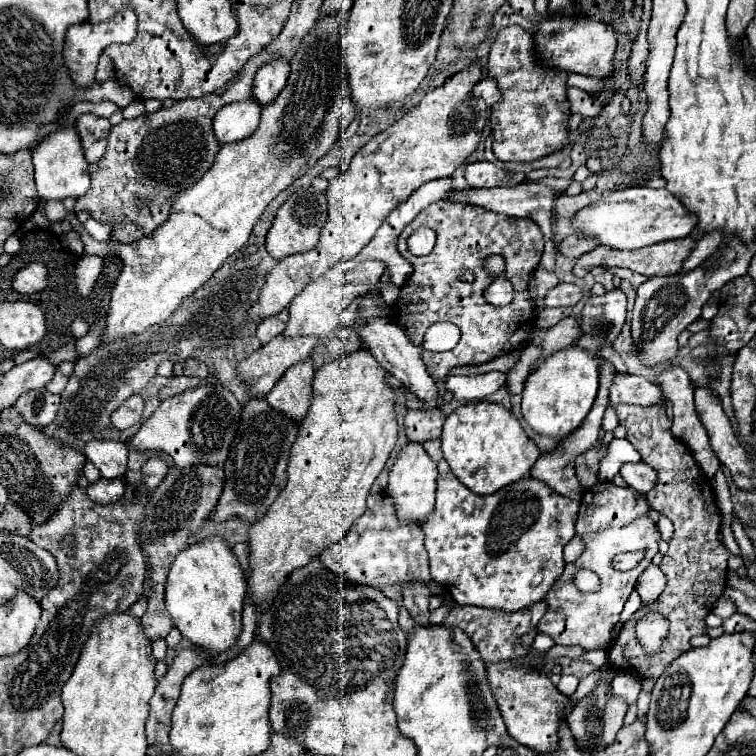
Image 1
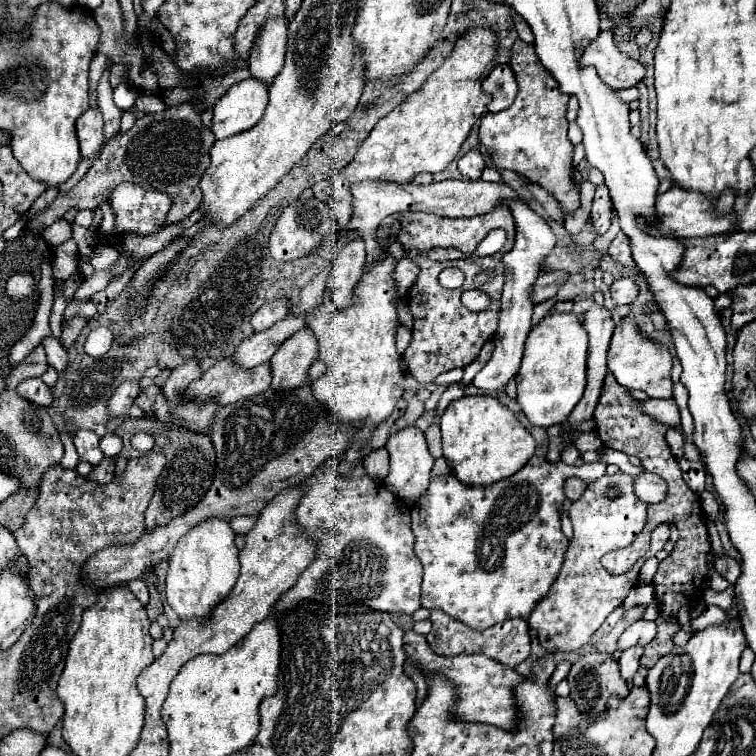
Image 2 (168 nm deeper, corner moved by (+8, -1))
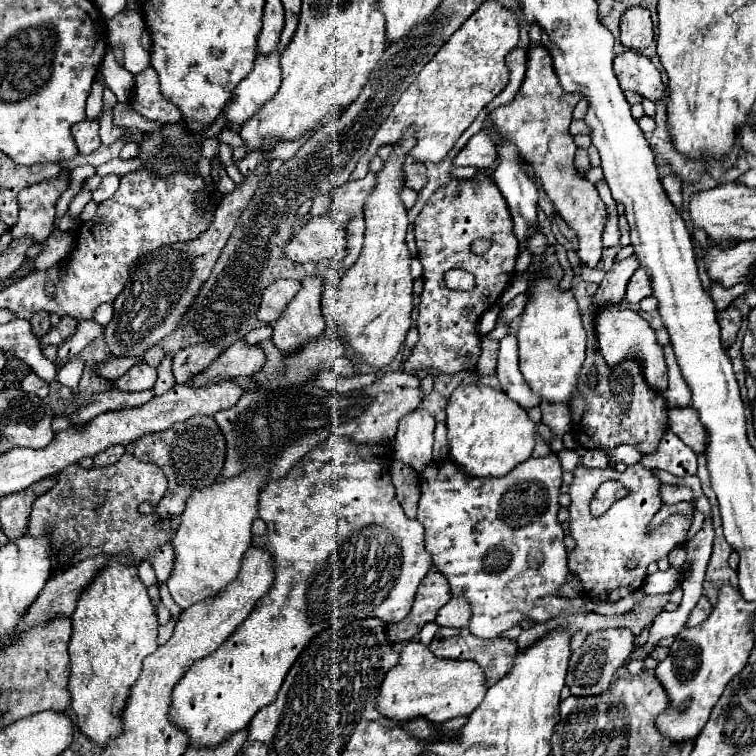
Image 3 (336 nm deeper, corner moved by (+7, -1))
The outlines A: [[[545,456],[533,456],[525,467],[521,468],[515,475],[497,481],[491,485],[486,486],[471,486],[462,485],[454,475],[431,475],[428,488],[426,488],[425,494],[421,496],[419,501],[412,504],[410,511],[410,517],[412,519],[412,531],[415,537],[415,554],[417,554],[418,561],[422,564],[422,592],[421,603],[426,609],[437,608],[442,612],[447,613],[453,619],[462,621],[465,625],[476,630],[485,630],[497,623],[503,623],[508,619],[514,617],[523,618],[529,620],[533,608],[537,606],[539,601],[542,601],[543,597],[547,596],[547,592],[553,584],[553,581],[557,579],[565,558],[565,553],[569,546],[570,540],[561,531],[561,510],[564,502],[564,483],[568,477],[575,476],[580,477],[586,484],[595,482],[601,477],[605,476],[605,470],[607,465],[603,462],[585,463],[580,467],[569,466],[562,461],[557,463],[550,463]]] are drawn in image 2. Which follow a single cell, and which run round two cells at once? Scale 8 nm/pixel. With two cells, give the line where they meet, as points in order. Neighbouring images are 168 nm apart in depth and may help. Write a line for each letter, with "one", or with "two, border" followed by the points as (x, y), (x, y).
A: one

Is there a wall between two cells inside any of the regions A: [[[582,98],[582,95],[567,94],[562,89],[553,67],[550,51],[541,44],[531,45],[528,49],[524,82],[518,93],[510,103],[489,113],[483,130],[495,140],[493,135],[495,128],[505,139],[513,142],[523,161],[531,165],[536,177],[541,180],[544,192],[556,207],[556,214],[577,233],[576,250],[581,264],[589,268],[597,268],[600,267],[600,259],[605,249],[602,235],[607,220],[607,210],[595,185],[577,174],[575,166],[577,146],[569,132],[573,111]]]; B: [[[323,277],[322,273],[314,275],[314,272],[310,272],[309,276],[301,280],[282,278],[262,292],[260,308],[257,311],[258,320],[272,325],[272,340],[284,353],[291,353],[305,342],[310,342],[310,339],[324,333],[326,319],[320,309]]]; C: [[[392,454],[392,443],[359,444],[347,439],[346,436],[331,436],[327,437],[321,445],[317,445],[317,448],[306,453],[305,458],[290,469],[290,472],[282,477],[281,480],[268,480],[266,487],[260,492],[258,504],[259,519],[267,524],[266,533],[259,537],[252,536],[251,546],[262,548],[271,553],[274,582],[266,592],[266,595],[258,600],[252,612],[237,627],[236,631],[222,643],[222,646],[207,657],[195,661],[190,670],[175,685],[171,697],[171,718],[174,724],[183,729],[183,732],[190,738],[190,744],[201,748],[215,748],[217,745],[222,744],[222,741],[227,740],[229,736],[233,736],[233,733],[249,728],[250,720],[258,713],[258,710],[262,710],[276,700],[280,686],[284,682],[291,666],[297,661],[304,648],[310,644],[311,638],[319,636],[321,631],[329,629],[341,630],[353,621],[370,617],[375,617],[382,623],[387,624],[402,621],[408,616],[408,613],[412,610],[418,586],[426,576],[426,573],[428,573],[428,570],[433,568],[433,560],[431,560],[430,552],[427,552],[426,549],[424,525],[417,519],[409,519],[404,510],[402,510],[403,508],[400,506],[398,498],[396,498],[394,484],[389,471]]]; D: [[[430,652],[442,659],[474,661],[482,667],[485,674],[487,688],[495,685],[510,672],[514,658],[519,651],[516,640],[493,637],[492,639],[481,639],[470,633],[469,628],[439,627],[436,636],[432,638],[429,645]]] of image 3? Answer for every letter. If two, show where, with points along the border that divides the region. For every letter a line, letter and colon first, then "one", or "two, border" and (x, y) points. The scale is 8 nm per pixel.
A: one
B: two, border (301, 280), (298, 290), (272, 324)
C: one
D: one

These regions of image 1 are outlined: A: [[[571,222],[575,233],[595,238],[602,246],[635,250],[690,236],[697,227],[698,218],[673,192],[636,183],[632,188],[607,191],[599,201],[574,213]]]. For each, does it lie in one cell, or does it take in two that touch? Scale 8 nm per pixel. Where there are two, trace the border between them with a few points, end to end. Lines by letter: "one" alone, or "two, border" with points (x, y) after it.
A: one

